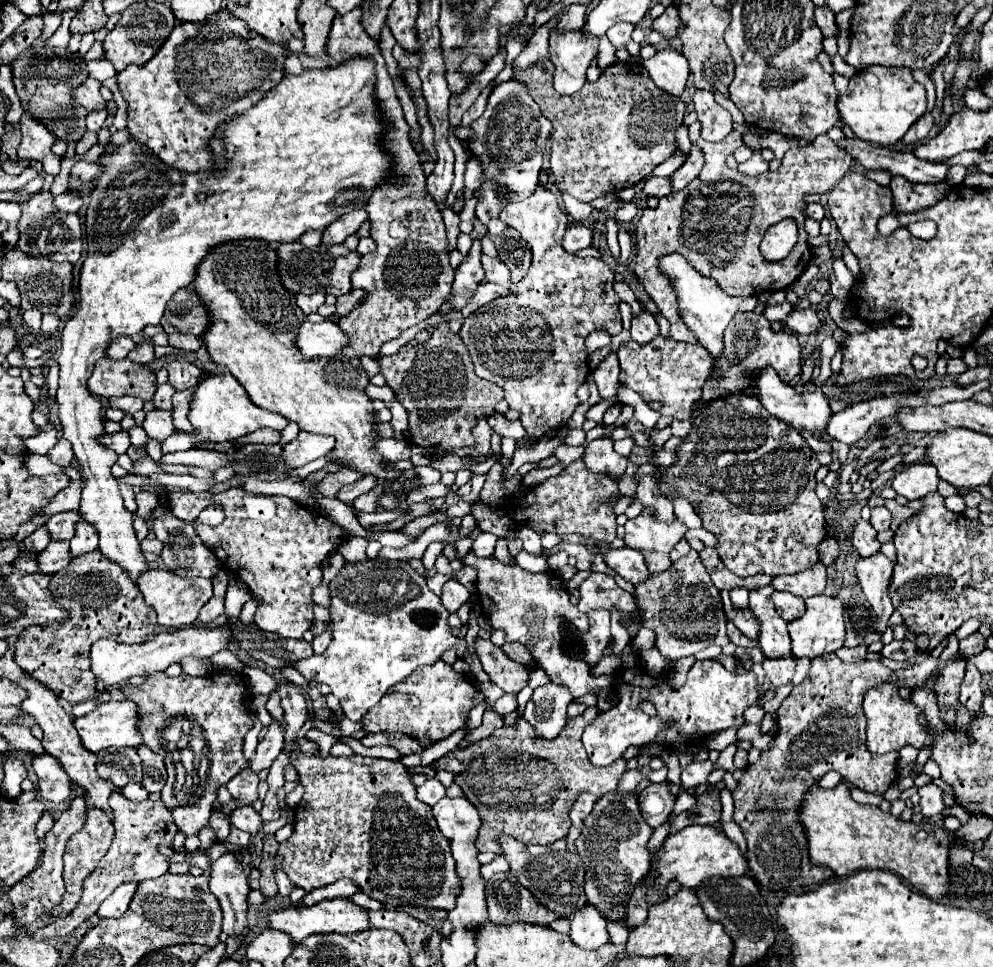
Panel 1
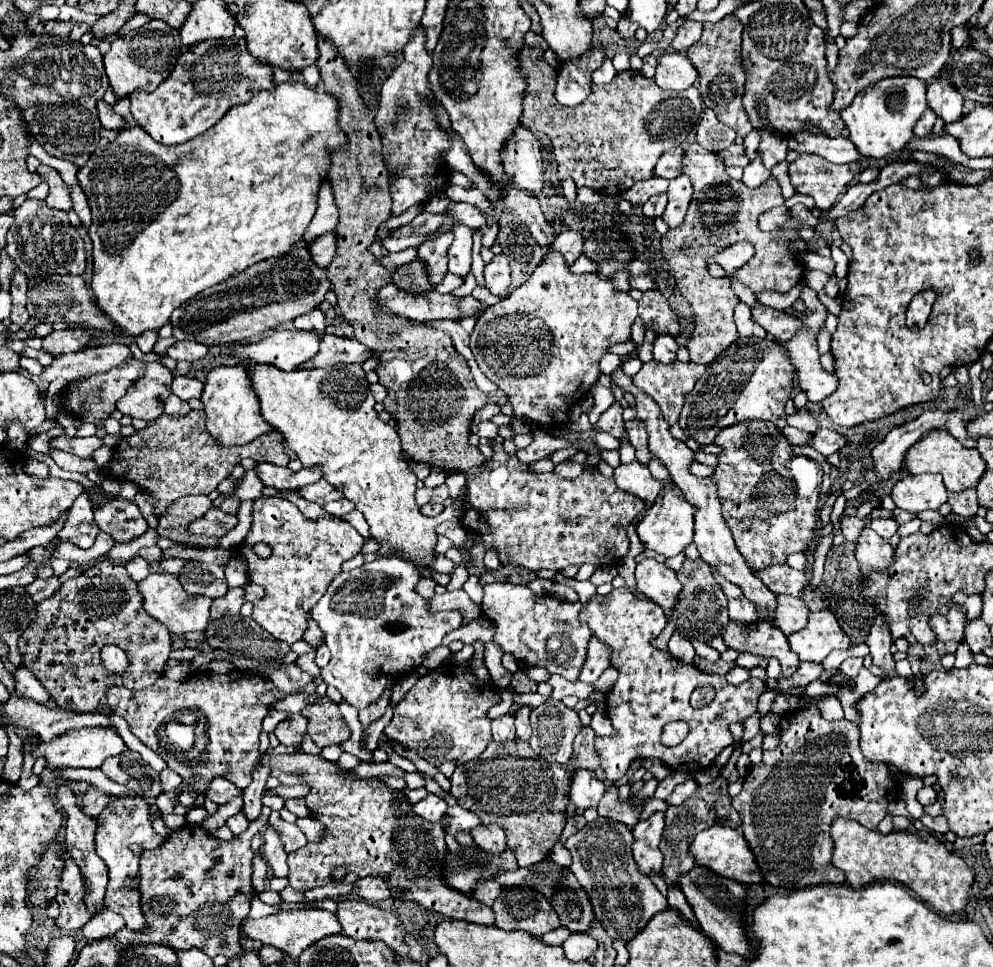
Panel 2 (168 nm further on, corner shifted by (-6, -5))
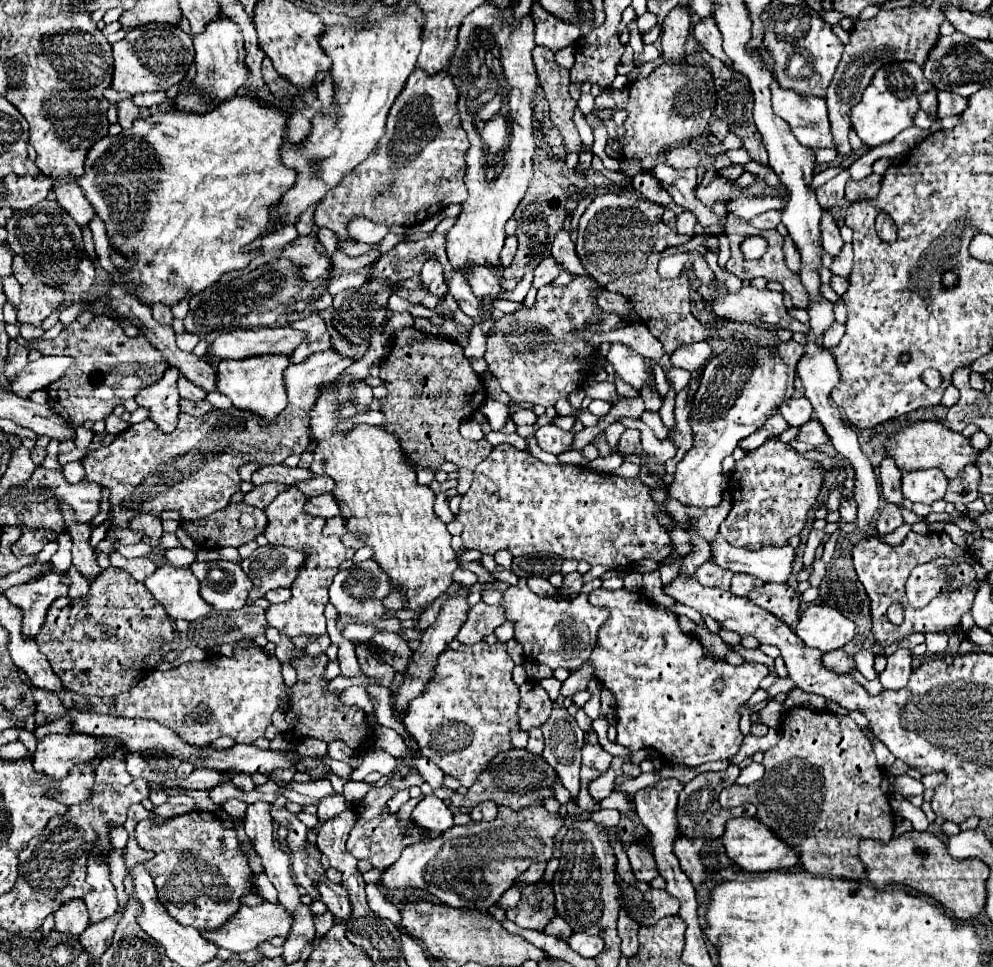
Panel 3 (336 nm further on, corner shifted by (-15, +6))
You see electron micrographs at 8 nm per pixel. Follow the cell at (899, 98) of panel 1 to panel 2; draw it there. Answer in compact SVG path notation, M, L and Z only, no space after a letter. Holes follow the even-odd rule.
M889 77L861 89L853 103L841 111L841 117L851 133L849 139L855 143L859 153L871 159L881 159L901 151L911 141L915 123L929 107L925 101L925 87L927 83L917 77Z

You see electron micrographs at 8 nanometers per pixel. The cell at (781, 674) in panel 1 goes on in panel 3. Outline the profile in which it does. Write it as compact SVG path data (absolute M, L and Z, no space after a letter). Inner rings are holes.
M842 648L824 654L824 664L828 664L828 670L834 670L836 674L848 674L856 670L854 656L846 654Z

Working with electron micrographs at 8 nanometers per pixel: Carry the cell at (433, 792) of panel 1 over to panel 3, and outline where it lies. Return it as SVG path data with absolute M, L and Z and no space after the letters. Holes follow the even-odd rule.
M426 796L418 802L418 806L412 812L412 820L418 828L428 830L432 836L444 834L454 826L450 808L436 796Z

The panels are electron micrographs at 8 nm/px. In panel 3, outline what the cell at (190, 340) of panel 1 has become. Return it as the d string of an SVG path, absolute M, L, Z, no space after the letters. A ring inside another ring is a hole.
M184 332L184 334L178 334L178 348L184 350L184 352L192 352L194 346L198 344L198 336L196 334L190 334L190 332Z

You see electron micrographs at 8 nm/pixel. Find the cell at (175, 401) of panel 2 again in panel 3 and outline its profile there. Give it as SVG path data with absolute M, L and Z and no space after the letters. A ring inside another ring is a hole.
M180 400L180 408L182 408L184 414L190 414L194 418L202 418L204 414L208 414L212 410L208 400L204 400L204 402L184 402L184 400Z

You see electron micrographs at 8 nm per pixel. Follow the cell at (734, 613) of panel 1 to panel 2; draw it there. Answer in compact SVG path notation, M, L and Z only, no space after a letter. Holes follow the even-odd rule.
M729 599L729 618L735 623L745 623L745 625L753 625L753 621L757 621L757 609L755 605L747 599Z

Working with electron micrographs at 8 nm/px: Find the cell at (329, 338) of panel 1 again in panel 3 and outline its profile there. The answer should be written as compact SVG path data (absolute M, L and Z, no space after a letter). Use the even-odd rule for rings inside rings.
M290 326L284 328L252 328L252 330L232 330L226 334L220 334L212 346L206 350L204 358L216 358L216 360L242 360L248 356L258 356L258 354L286 354L290 356L292 350L296 348L296 344L300 344L300 338L304 338L304 334L300 334L298 330L292 330Z

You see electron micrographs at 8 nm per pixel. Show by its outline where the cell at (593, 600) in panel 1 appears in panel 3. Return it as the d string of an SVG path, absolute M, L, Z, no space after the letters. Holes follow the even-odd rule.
M596 588L588 600L592 606L610 608L610 618L600 628L598 642L588 658L588 664L594 666L594 676L602 682L602 686L614 694L620 732L616 742L628 750L656 750L668 762L692 768L712 760L730 760L738 752L744 738L738 726L740 706L744 706L758 690L758 684L768 674L768 668L758 662L730 666L724 660L704 656L702 644L678 628L678 618L670 612L654 608L654 604L648 602L640 592ZM718 678L724 682L720 690L714 688L714 680Z

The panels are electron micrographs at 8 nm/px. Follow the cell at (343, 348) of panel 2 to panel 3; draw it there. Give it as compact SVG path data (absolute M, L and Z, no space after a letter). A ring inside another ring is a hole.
M332 348L324 354L314 354L312 358L306 358L300 366L290 364L284 372L284 388L288 394L288 406L272 420L264 422L258 414L250 414L248 410L212 410L204 418L192 418L188 414L180 414L178 428L172 434L160 434L152 422L144 420L140 424L128 426L122 434L118 434L118 446L110 444L108 448L98 448L96 452L90 452L86 456L86 480L96 482L110 490L110 512L106 518L108 532L106 538L94 548L94 554L106 554L108 558L116 552L116 544L138 544L142 540L142 532L134 532L130 528L130 522L138 518L140 514L152 514L154 518L160 518L160 512L164 510L178 510L184 520L200 520L216 510L222 510L230 504L230 498L234 492L240 490L240 476L238 468L248 462L256 462L260 466L280 464L292 454L302 454L306 446L310 444L310 410L314 408L320 390L328 384L332 384L338 374L352 364L350 358L340 356Z

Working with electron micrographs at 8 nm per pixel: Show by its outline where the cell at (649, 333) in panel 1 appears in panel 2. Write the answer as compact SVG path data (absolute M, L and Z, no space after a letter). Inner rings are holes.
M657 335L653 341L653 359L655 361L673 361L677 353L677 341L671 335Z

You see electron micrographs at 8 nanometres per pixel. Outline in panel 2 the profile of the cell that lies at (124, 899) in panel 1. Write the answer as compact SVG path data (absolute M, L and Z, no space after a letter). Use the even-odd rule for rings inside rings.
M105 909L105 911L93 915L93 919L83 927L83 935L85 935L87 941L95 941L95 939L111 937L121 927L125 927L123 917L115 911Z

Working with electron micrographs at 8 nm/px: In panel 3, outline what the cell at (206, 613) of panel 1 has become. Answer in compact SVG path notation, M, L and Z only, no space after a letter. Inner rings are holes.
M272 544L262 548L268 548L268 556L264 552L254 552L250 558L242 560L240 564L254 584L250 602L256 598L262 598L268 590L290 588L300 568L304 566L302 552L282 548L282 546L272 546Z

